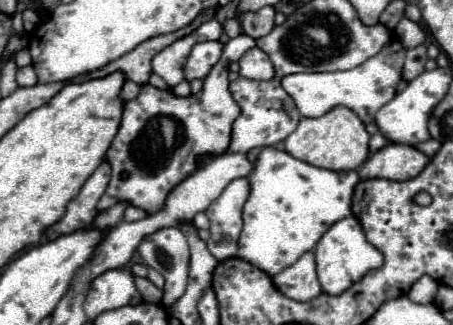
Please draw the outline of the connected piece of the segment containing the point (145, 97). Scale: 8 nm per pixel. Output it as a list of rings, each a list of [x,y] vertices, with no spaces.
[[[244,33],[230,39],[198,93],[176,97],[172,91],[156,89],[146,83],[136,99],[124,103],[120,129],[106,153],[106,161],[112,165],[112,177],[98,201],[98,211],[126,201],[150,215],[158,213],[166,207],[170,191],[202,169],[202,165],[198,165],[200,157],[220,157],[226,153],[230,147],[230,129],[240,113],[238,103],[228,89],[228,65],[240,61],[252,47],[256,47],[256,41]]]

